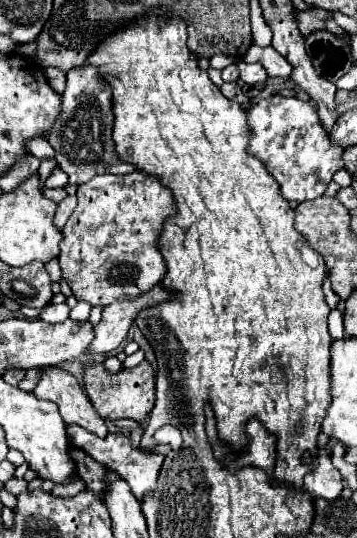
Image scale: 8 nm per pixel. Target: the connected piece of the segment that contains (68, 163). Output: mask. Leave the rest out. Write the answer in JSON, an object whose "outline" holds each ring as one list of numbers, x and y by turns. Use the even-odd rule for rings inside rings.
{"outline":[[82,65,70,69,66,73,66,89,62,93,62,109,48,133,48,143,54,147,58,167,68,173,70,183,86,183,94,175,102,173,116,173,128,175,136,169,132,163,124,163,116,151,112,141,112,89,106,79,98,73,94,65]]}

